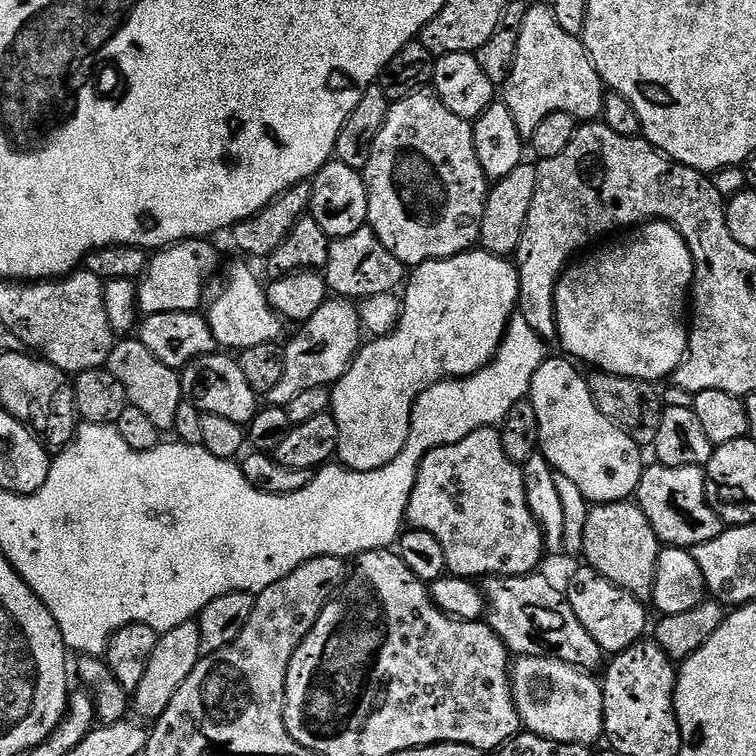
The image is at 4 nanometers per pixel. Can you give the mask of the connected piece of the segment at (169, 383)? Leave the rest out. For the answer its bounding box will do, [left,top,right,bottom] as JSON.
[106,338,185,434]

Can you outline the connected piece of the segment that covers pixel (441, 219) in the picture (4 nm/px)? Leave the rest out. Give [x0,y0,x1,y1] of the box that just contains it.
[362,90,490,266]

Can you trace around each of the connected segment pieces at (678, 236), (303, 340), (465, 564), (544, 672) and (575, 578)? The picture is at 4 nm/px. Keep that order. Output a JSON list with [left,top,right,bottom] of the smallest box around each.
[[556,220,696,382],[266,298,362,406],[406,427,546,576],[510,656,604,746],[566,566,649,654]]

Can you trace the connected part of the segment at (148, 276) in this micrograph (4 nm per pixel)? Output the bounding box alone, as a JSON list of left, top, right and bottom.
[136,239,220,316]

